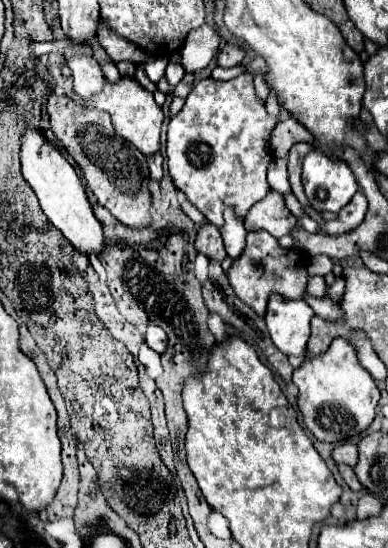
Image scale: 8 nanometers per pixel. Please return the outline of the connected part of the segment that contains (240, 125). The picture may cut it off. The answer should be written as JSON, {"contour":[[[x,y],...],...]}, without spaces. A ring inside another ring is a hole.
{"contour":[[[241,74],[229,82],[219,82],[213,78],[201,80],[185,98],[183,110],[171,118],[167,132],[167,158],[169,158],[169,174],[173,184],[185,192],[189,202],[215,226],[223,226],[223,208],[233,206],[239,218],[245,218],[247,210],[259,202],[267,190],[267,166],[271,162],[269,152],[269,136],[275,126],[259,104],[253,88],[253,76]]]}

